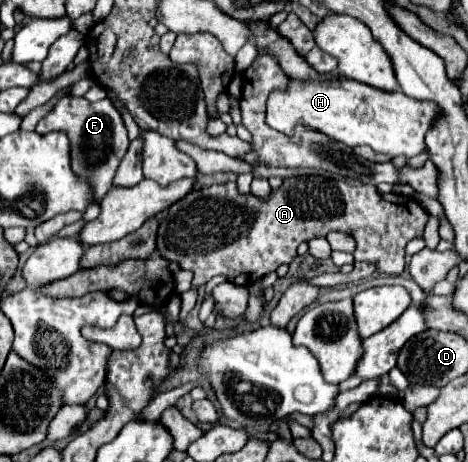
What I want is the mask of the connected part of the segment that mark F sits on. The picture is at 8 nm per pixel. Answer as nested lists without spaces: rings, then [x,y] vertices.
[[[66,96],[62,98],[54,110],[50,110],[36,126],[36,132],[46,134],[52,130],[66,130],[70,136],[70,156],[72,156],[72,168],[78,176],[90,178],[94,184],[96,200],[104,198],[104,194],[112,186],[112,178],[116,174],[116,168],[120,166],[122,156],[126,154],[126,148],[130,144],[126,124],[120,116],[120,112],[114,108],[114,104],[106,98],[100,102],[88,102],[86,98],[78,96]]]

